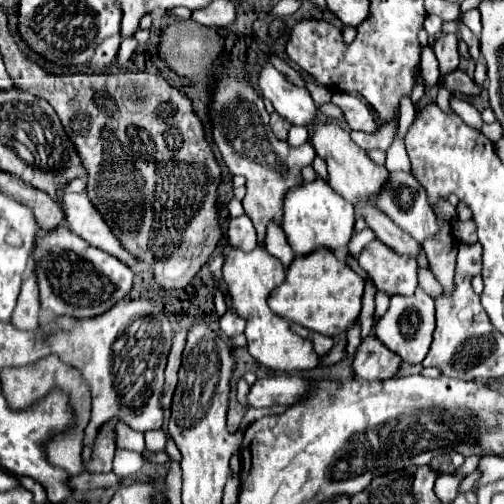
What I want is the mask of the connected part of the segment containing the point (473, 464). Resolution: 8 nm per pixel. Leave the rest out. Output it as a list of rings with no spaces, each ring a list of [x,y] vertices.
[[[472,455],[465,459],[464,464],[454,473],[462,476],[468,476],[477,469],[481,457],[479,455]]]

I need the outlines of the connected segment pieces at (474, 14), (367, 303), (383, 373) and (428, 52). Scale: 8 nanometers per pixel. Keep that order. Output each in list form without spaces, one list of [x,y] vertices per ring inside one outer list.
[[[478,8],[466,12],[462,17],[462,21],[475,35],[481,33],[482,24]]]
[[[370,278],[365,279],[365,290],[362,298],[362,309],[360,313],[361,339],[369,336],[374,324],[375,294],[376,287]]]
[[[376,337],[362,341],[354,357],[354,373],[364,381],[386,381],[396,377],[402,359],[384,347]]]
[[[430,45],[422,48],[420,67],[422,70],[422,76],[425,81],[425,94],[432,88],[432,85],[436,85],[439,79],[439,67],[438,61],[434,53],[434,48]]]

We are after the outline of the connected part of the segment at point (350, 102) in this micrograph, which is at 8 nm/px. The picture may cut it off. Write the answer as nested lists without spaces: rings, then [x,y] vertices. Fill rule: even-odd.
[[[336,91],[332,95],[332,103],[344,111],[344,119],[348,121],[350,129],[364,131],[364,133],[374,133],[378,129],[378,121],[364,99]]]

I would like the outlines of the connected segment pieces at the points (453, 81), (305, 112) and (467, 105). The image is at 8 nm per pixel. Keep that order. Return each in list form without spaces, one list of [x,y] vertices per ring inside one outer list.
[[[456,69],[450,75],[446,75],[444,83],[448,91],[460,93],[460,95],[480,95],[484,91],[484,87],[478,85],[472,77],[468,79],[468,73],[464,73],[462,69]]]
[[[270,61],[258,71],[258,87],[266,99],[272,101],[278,115],[288,119],[292,125],[308,127],[316,117],[316,105],[308,89],[298,87],[286,79]]]
[[[451,94],[450,106],[467,125],[480,131],[484,122],[480,112],[470,102]]]

